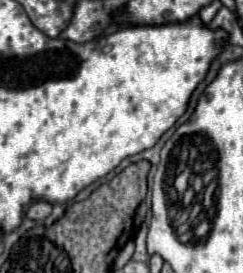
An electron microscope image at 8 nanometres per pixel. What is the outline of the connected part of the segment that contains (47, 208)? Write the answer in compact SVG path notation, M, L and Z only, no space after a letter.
M36 201L36 203L26 211L26 217L28 217L28 219L34 219L34 221L42 221L42 219L46 219L46 217L50 215L50 211L52 211L52 205L50 205L50 203L46 203L46 201Z

